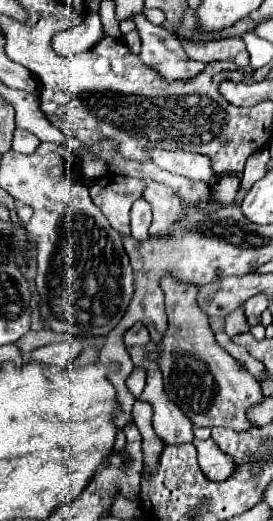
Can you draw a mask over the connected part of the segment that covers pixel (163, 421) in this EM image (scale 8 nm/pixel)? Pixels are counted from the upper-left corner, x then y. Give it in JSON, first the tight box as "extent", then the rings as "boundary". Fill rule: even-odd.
{"extent":[129,346,195,446],"boundary":[[[141,346],[129,348],[129,354],[131,354],[135,366],[145,366],[147,368],[147,386],[145,386],[145,390],[139,398],[147,400],[153,406],[155,434],[163,440],[165,446],[191,442],[195,438],[193,424],[173,402],[169,402],[167,394],[163,392],[163,380],[161,380],[159,366],[145,360],[147,350],[141,348]]]}

